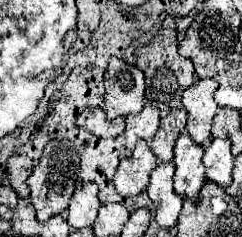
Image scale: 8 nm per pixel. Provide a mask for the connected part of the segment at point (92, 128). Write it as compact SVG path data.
M94 108L94 110L84 110L78 116L76 126L88 130L94 136L112 138L112 136L118 136L124 132L124 118L116 118L114 122L110 122L100 108Z

